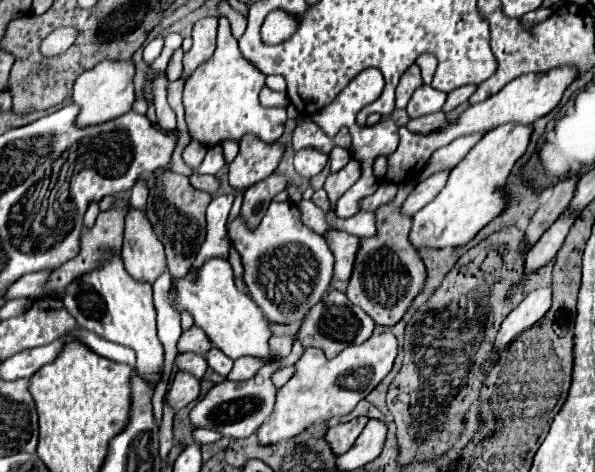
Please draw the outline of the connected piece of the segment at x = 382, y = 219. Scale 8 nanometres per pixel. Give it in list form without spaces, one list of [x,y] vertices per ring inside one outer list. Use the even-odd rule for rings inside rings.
[[[416,181],[402,183],[396,199],[376,209],[378,233],[376,237],[362,239],[360,255],[356,257],[354,273],[348,283],[348,291],[346,291],[348,299],[354,305],[362,307],[374,319],[376,325],[384,325],[384,327],[392,327],[404,317],[412,301],[422,293],[426,285],[426,277],[428,277],[426,265],[420,259],[420,253],[408,241],[412,217],[400,211],[402,203],[406,201],[406,197],[412,193],[414,187],[416,187]]]

